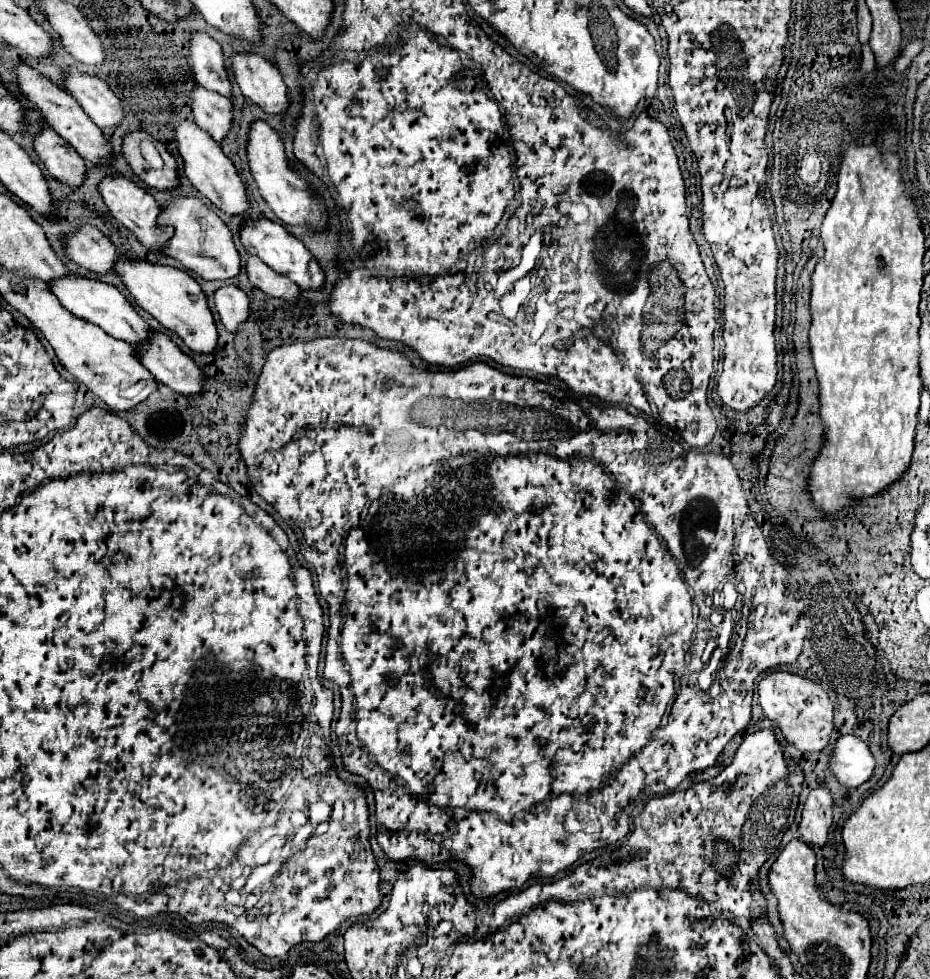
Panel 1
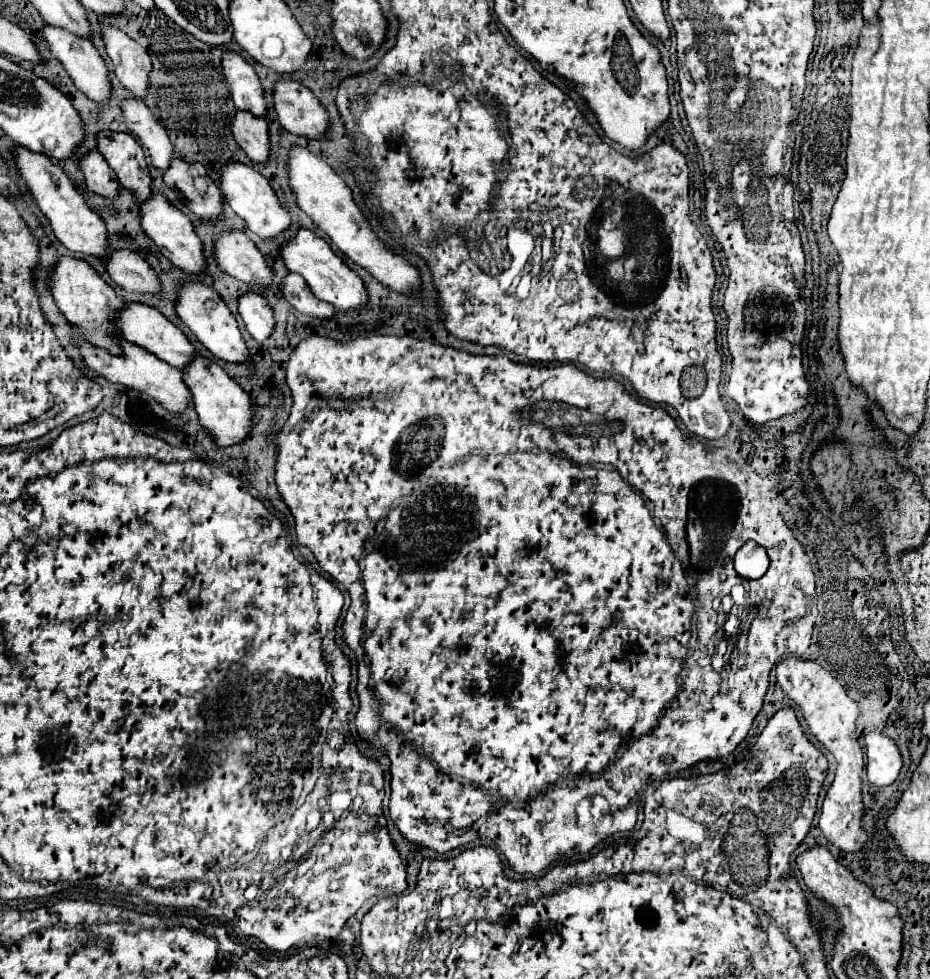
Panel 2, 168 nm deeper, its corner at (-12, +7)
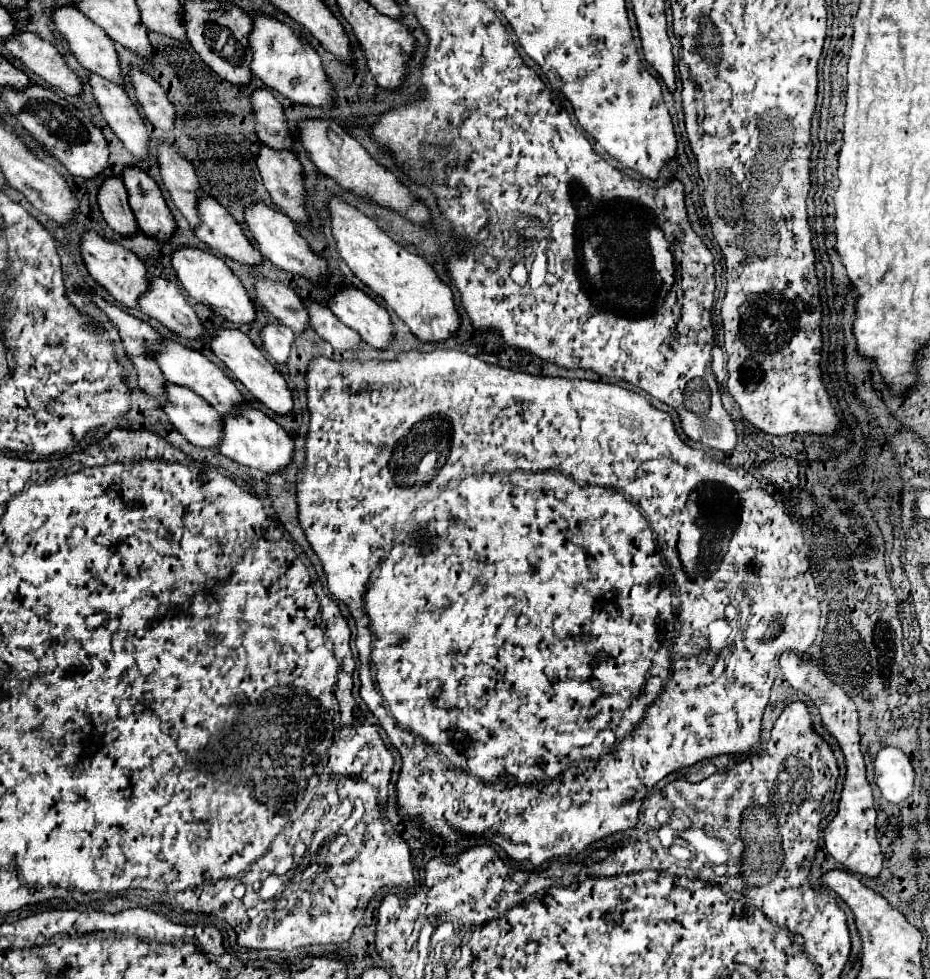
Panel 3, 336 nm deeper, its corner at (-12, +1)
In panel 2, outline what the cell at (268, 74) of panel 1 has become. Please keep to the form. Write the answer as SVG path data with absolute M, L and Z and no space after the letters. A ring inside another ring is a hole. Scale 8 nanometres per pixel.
M278 81L274 107L282 127L298 137L324 139L330 127L328 113L316 95L298 81Z

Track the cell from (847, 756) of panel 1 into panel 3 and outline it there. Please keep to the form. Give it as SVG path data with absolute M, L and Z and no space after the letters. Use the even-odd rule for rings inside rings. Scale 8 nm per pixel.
M884 747L874 761L874 781L890 803L900 803L912 795L914 769L910 759L896 747Z

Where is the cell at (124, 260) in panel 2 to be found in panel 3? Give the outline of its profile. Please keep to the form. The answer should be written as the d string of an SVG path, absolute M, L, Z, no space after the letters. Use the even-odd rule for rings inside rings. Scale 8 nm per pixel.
M148 277L148 287L144 295L140 295L136 305L142 313L158 319L164 327L172 329L174 333L180 333L182 337L208 337L192 305L186 301L174 281L162 277Z

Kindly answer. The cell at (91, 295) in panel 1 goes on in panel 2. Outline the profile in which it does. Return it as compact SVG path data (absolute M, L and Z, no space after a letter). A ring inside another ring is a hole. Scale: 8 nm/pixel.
M130 303L128 309L124 309L118 317L118 327L124 333L122 337L134 345L142 345L142 349L146 349L148 353L160 357L162 361L166 361L168 365L184 371L192 359L196 357L196 349L194 345L188 341L188 337L174 325L170 323L158 309L148 307L148 305L140 305L140 303Z

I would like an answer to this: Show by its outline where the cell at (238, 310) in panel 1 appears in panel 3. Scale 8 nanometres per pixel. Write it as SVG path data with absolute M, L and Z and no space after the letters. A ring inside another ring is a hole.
M274 321L274 323L262 325L262 329L260 329L260 341L262 341L262 349L276 363L284 363L288 359L290 345L294 341L294 333L290 331L290 327Z

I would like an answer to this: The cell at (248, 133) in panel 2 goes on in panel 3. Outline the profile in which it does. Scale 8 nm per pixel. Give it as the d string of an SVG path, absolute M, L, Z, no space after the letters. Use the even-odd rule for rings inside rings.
M260 143L256 167L272 201L294 221L308 225L308 213L304 209L302 165L294 157L294 153L278 151Z

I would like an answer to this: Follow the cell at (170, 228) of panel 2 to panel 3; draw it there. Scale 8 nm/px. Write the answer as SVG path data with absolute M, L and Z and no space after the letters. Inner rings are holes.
M180 247L172 251L170 261L176 271L176 277L180 279L180 283L184 285L184 289L194 301L208 305L212 311L216 311L218 315L226 317L232 323L250 323L254 319L256 305L252 303L242 283L232 275L228 265L220 257L210 255L208 251L198 249L198 247Z

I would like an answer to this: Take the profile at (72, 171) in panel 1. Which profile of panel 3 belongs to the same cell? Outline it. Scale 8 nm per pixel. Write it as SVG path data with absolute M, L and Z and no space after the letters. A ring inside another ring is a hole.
M118 177L104 179L104 183L98 189L98 207L102 211L104 221L120 235L130 235L132 231L138 231L122 179Z

